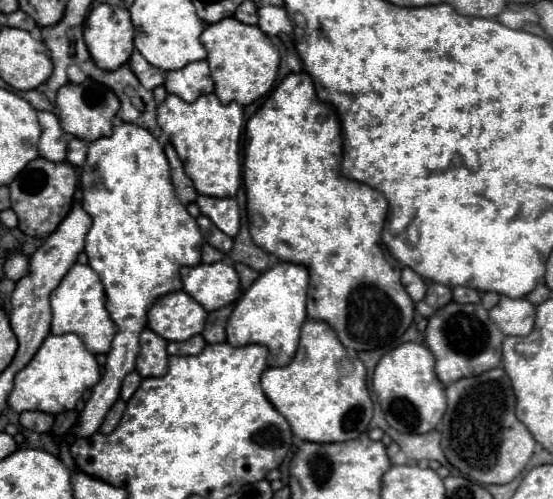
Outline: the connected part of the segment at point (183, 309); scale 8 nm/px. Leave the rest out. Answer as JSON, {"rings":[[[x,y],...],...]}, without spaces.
{"rings":[[[185,291],[159,297],[147,315],[147,327],[167,341],[187,341],[203,331],[207,311]]]}

